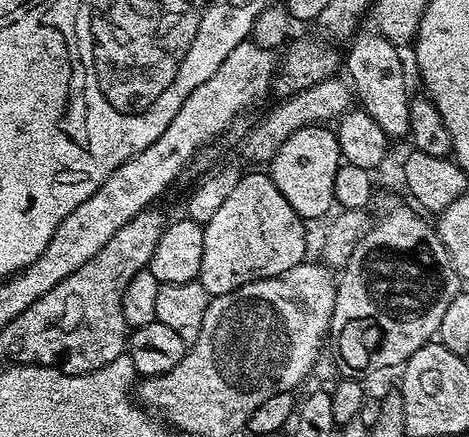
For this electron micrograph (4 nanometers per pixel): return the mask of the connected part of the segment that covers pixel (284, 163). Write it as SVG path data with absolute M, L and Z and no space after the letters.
M314 125L291 133L291 137L287 137L283 145L279 145L267 164L269 178L273 180L279 193L287 197L287 205L291 205L291 209L295 209L295 213L305 221L321 219L335 207L335 173L343 160L336 130L329 128L328 131L327 128L325 125Z

